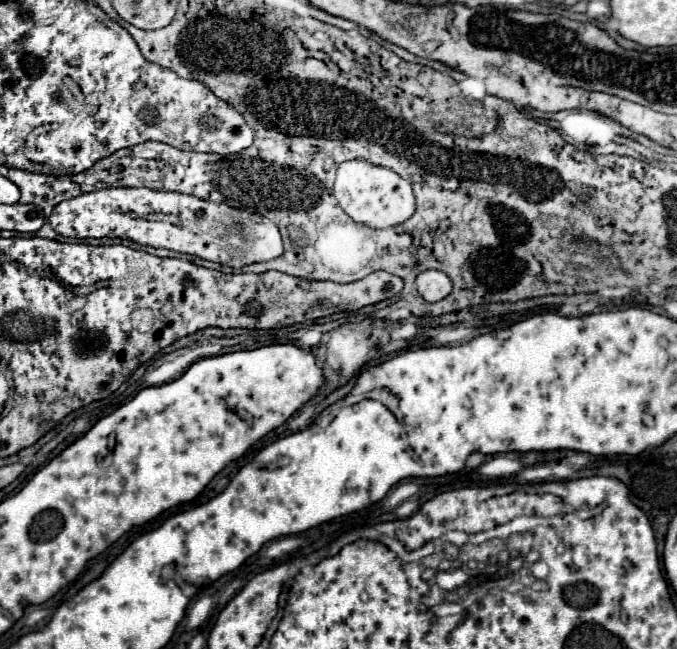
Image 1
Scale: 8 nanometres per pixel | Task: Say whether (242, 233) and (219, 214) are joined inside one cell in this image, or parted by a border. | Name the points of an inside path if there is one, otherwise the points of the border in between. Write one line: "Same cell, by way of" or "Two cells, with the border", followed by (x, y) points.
Same cell, by way of (231, 225)

